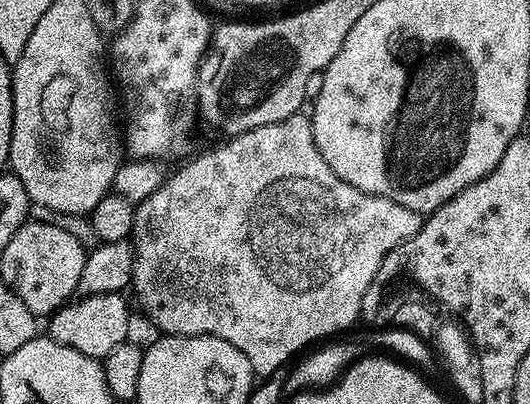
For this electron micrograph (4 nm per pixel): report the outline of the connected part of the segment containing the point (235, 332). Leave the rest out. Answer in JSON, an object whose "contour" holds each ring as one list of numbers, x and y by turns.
{"contour":[[295,115,280,123,268,123,264,127,256,127,247,133,239,133,236,137,223,140,223,145,200,154,195,161,188,162,171,177,169,174,161,187,152,191,152,195,141,201,134,211,134,266,130,285,138,296,138,305,146,312,147,319,162,335,219,337,224,339,224,343,232,343,232,347,243,353,244,359,252,363,255,374,262,379,269,377,272,371,283,368,289,357,297,358,306,349,305,345,313,346,322,341,321,337,333,338,330,337,333,333,348,328,354,320,358,321,362,316,364,291,368,291,372,279,376,279,376,271,380,271,384,255,388,255,388,251,392,251,397,245,403,245,409,237,416,235,424,220,423,214,408,207,400,207,400,203,392,203,392,199,368,195,352,187,352,183,344,183,344,179,340,179,336,171,332,171,332,167,324,163,324,155,320,155,320,147,316,147,310,117,302,116]]}

